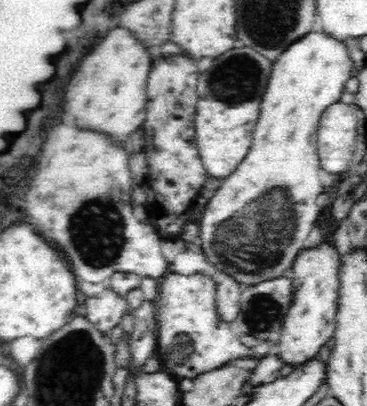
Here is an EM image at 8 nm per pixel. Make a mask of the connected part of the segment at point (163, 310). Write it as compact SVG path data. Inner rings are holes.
M166 273L159 281L159 295L153 301L157 308L158 349L156 352L165 369L183 379L195 379L199 375L224 366L231 359L267 355L275 341L247 347L239 341L235 327L219 319L215 304L216 283L206 275L179 275Z

